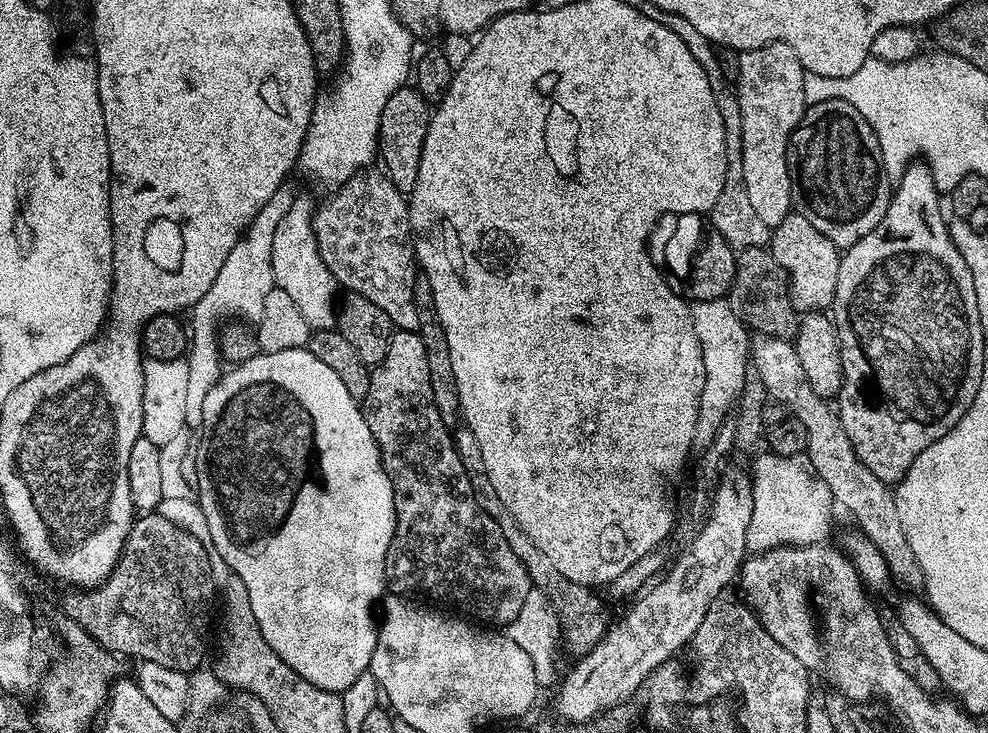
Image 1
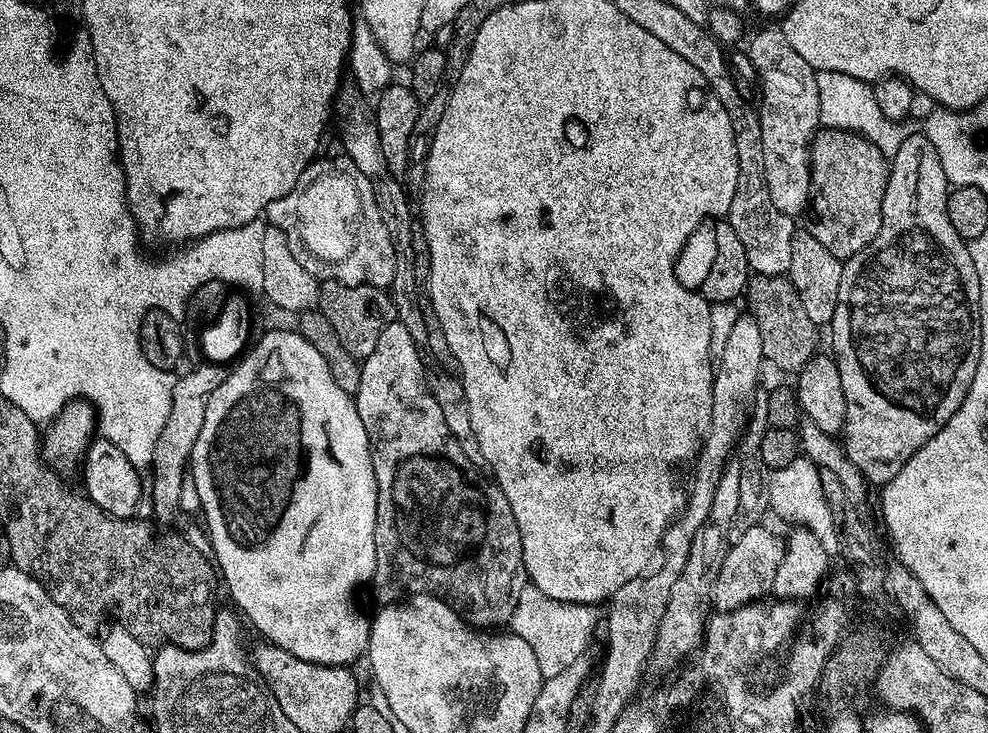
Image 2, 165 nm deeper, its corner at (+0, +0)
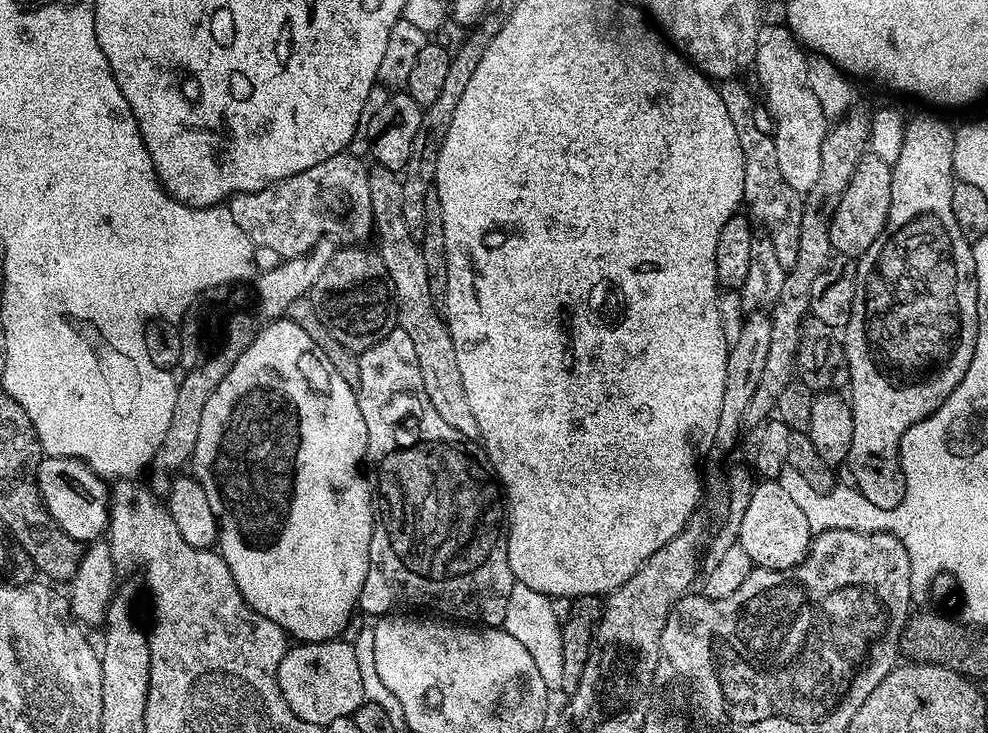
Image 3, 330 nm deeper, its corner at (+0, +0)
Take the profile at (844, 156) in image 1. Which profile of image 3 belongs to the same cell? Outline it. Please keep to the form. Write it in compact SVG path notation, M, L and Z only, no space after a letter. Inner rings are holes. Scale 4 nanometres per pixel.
M868 154L858 162L850 186L840 195L838 206L830 222L830 242L833 253L859 258L874 242L879 240L890 214L890 186L892 185L892 167L877 156Z

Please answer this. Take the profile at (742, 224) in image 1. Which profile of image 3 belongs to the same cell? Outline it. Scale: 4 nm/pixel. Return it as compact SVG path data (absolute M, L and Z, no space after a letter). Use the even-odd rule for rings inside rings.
M740 78L723 81L719 89L720 98L722 102L726 102L726 111L730 113L730 122L734 122L734 136L742 145L746 170L743 207L746 210L748 208L747 215L753 221L764 220L764 228L768 231L765 233L767 239L772 241L774 254L778 254L778 262L784 269L791 270L798 258L798 234L802 230L804 200L801 193L786 186L786 178L782 178L782 170L778 170L778 150L773 133L763 132L756 125L756 100L742 81Z

